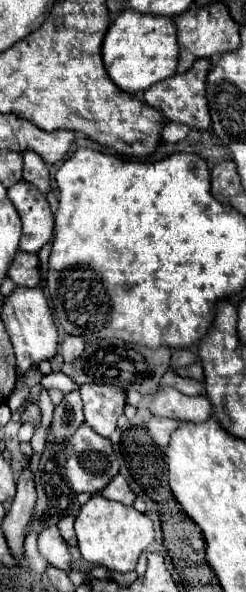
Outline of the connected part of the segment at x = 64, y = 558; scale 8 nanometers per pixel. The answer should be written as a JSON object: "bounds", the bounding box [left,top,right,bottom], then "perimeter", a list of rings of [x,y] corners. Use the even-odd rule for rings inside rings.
{"bounds":[38,525,72,571],"perimeter":[[[52,525],[52,527],[46,527],[40,537],[38,537],[38,549],[42,553],[42,557],[58,567],[58,569],[64,569],[68,571],[72,565],[70,565],[70,553],[68,553],[68,545],[64,543],[64,539],[60,537],[58,533],[58,527]]]}

